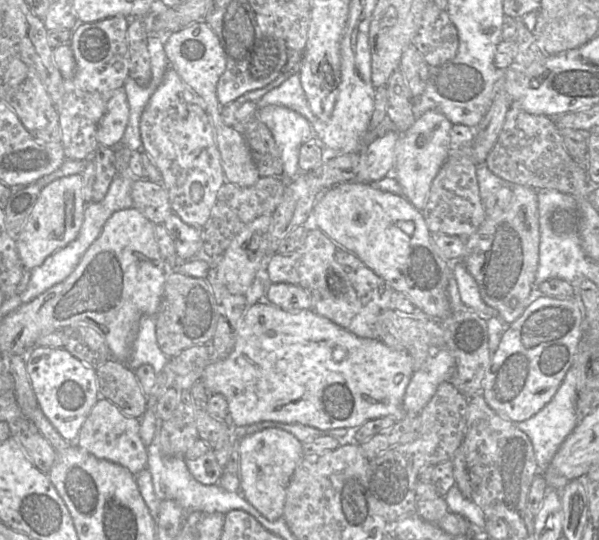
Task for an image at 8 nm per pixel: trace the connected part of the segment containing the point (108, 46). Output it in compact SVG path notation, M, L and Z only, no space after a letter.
M116 16L93 23L78 23L72 32L69 46L76 62L76 71L72 79L64 80L64 94L57 108L66 159L91 159L99 146L96 133L107 103L117 89L123 88L129 77L129 21L126 17Z

